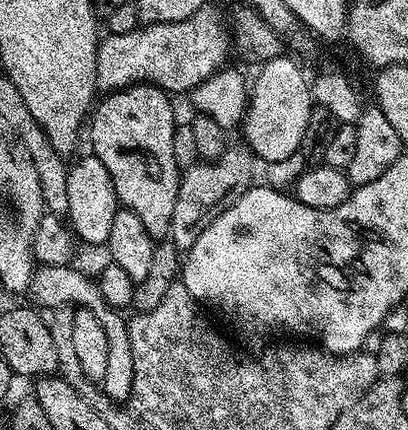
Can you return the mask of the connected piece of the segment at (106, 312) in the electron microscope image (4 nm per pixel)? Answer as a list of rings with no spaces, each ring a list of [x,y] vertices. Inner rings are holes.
[[[56,264],[53,268],[37,271],[33,275],[30,285],[31,295],[44,296],[49,306],[73,305],[83,306],[102,322],[102,328],[106,330],[106,340],[108,342],[108,353],[106,354],[106,374],[102,381],[102,389],[105,395],[113,401],[123,402],[132,394],[134,386],[134,354],[132,353],[132,343],[128,333],[128,320],[125,319],[117,309],[111,308],[102,298],[102,290],[95,279],[92,280],[84,272],[79,272],[76,268],[67,268],[64,264]]]

